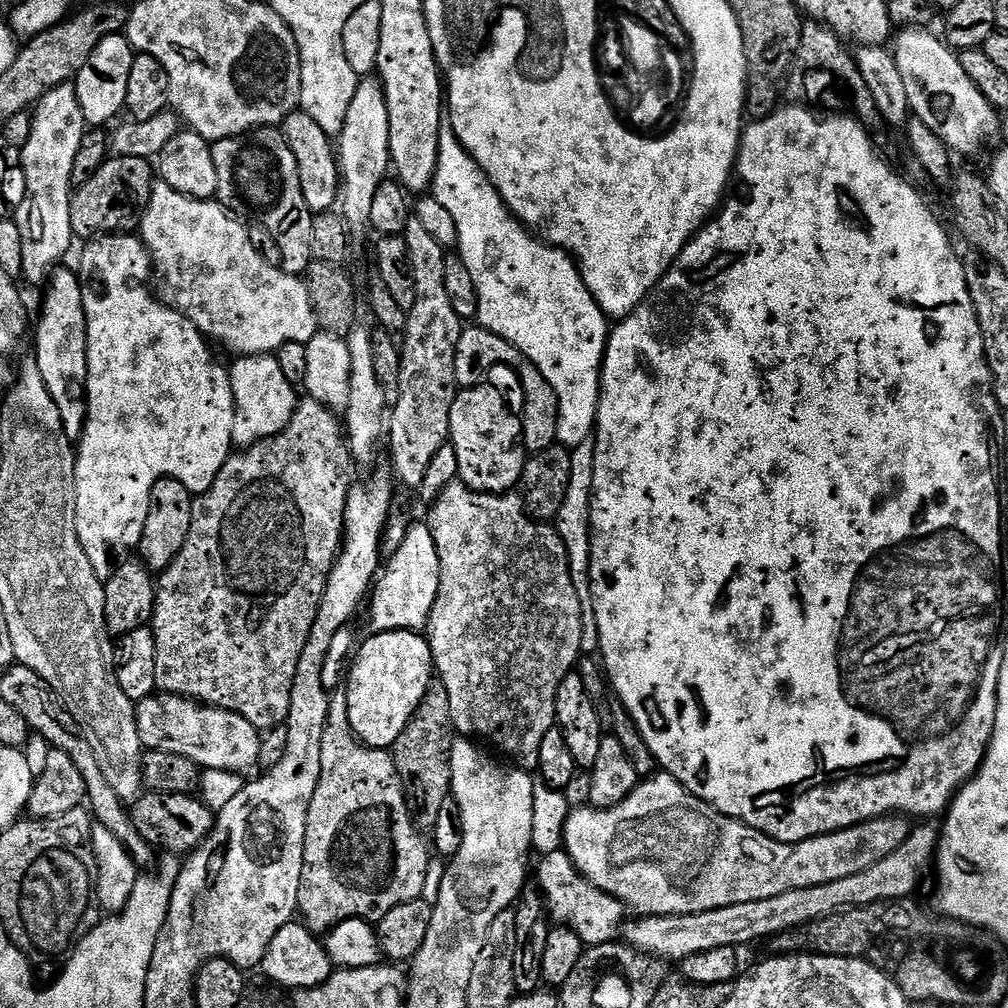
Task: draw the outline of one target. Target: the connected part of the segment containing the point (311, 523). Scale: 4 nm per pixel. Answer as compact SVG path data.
M304 398L296 405L289 424L276 436L249 444L243 450L229 456L218 478L210 486L210 490L199 493L192 510L192 526L186 540L186 546L178 554L169 568L159 573L156 584L156 606L152 612L150 628L153 628L156 642L156 655L162 669L162 680L168 683L169 693L179 693L191 698L199 698L204 702L218 702L222 708L233 709L249 718L265 716L270 722L280 722L287 717L292 706L292 691L298 674L308 639L312 634L318 614L320 602L328 588L328 579L332 568L342 551L342 537L345 534L344 515L348 510L348 496L352 493L354 461L349 448L345 425L341 417L327 408L325 404L311 398Z

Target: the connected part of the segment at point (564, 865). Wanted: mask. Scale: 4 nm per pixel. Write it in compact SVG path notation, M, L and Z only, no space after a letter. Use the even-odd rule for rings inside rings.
M560 852L541 857L538 878L557 914L562 918L574 917L574 930L592 947L608 944L621 935L626 923L626 905L618 897L602 891L582 875Z

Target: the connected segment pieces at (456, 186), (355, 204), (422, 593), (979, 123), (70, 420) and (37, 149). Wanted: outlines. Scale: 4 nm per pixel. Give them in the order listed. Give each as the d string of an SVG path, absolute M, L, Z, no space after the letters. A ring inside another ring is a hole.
M448 126L441 127L440 130L438 166L432 179L430 192L431 195L438 198L438 202L442 202L442 206L446 206L446 210L450 210L450 215L454 217L454 226L458 226L458 242L456 245L462 262L466 262L466 270L470 270L470 275L474 277L474 286L476 287L475 319L478 321L479 327L498 334L503 340L509 340L527 360L534 362L538 366L540 373L554 386L554 390L558 394L558 402L560 403L560 421L558 422L558 434L556 438L563 447L573 450L586 441L586 438L594 436L596 415L598 414L598 406L600 405L600 377L604 370L604 352L608 349L608 338L610 335L609 321L606 319L604 311L598 306L596 299L590 294L583 276L580 275L577 261L569 253L565 252L563 248L557 248L537 238L512 215L508 205L501 198L500 191L492 185L488 180L488 175L480 169L476 159L462 147L460 139L456 137L456 133Z
M376 78L361 79L354 90L354 99L350 102L350 110L346 112L344 126L338 137L342 215L353 233L369 231L374 194L378 194L378 186L382 186L389 175L391 162L390 114L386 108L384 86Z
M413 523L409 527L405 540L388 561L370 600L373 608L371 631L378 633L412 630L417 627L416 620L420 626L427 625L428 620L432 617L436 595L440 590L438 546L434 542L434 534L427 523Z
M906 28L895 37L894 55L898 62L898 71L902 74L902 83L906 86L906 98L911 115L915 119L926 122L942 142L953 153L961 152L964 156L976 156L1000 132L1001 113L986 98L982 98L982 90L970 82L966 70L962 70L959 55L939 35L923 28Z
M75 271L70 276L60 276L60 280L50 280L48 297L40 312L40 325L36 328L34 356L34 363L58 406L58 414L62 414L68 439L73 442L83 436L84 424L88 421L88 323L84 313L84 288L80 280ZM68 408L77 408L80 412L70 412Z
M69 82L50 90L35 104L32 133L20 153L26 174L26 198L14 217L22 230L22 276L32 284L40 284L43 280L45 283L74 243L70 222L74 191L72 171L85 131L86 123L75 83Z

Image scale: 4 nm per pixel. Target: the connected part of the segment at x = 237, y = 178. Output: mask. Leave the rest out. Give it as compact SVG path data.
M279 127L257 128L244 136L231 136L225 140L217 140L212 144L214 166L218 170L218 190L215 199L229 209L249 208L264 223L264 228L276 239L280 247L280 256L284 271L293 274L304 274L311 267L312 254L312 217L306 198L302 194L302 182L298 178L298 162L294 158L294 150L286 142L283 131Z

